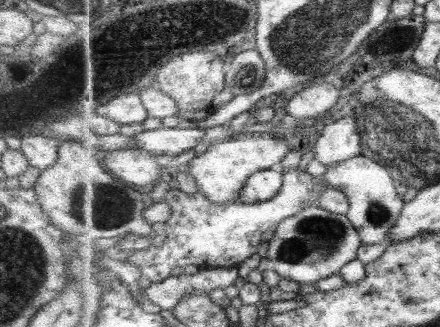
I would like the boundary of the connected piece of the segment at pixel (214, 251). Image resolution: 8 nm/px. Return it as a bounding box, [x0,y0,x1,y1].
[129,168,330,283]

